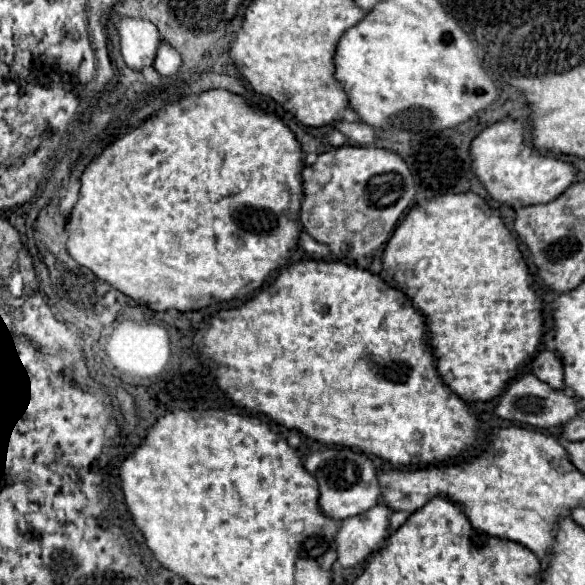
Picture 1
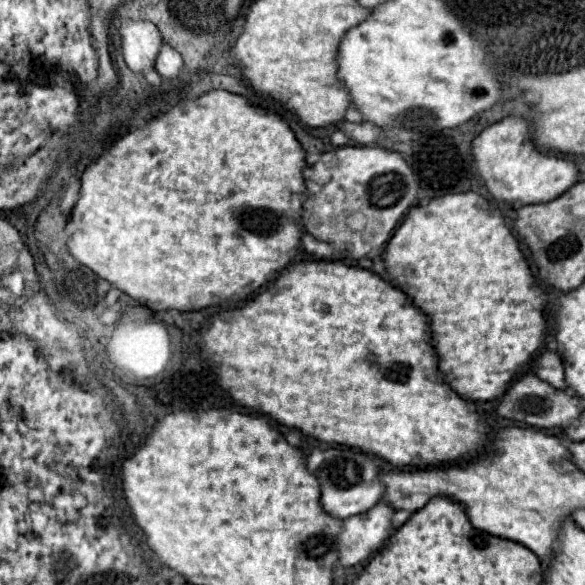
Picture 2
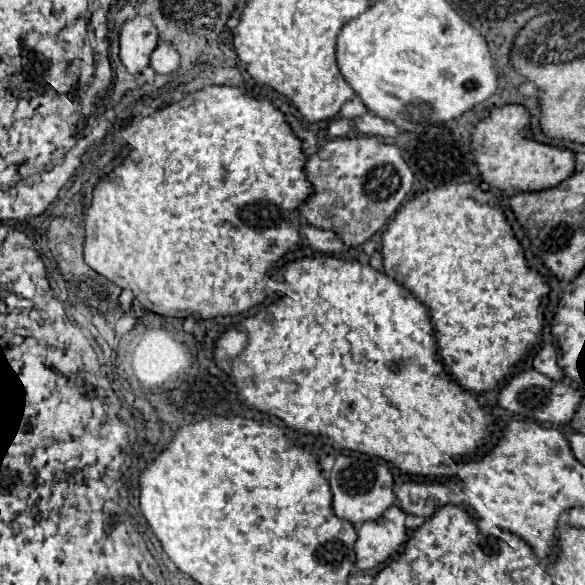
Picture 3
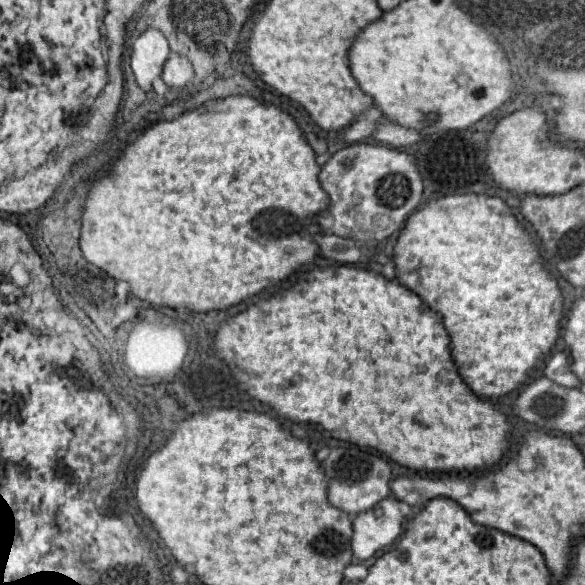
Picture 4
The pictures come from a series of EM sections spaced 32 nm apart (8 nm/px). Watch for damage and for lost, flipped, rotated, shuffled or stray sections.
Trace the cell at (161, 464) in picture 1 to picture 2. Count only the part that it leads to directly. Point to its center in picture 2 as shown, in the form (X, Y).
(225, 501)

